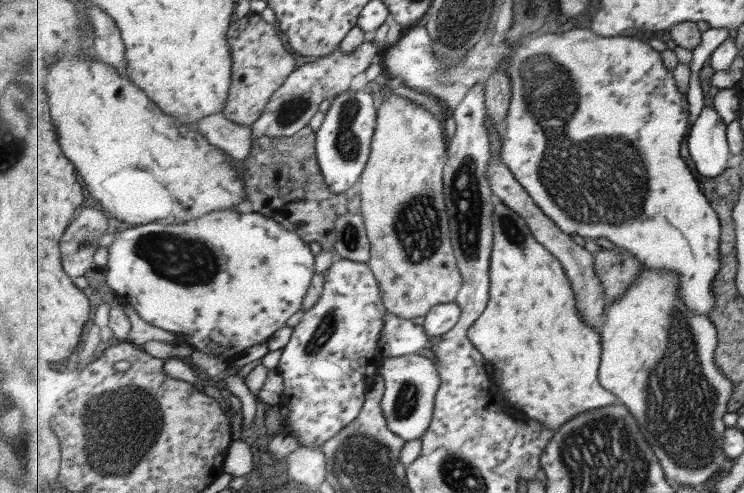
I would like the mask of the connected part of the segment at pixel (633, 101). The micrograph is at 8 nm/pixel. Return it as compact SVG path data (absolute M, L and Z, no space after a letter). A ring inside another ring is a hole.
M420 24L411 28L411 30L402 31L402 34L395 42L385 48L383 54L380 55L382 66L387 70L390 78L399 75L403 78L403 84L411 89L421 92L433 92L439 87L455 86L462 84L468 89L475 88L475 84L486 82L503 64L503 60L509 60L507 65L507 74L511 78L511 90L513 90L513 98L509 107L509 112L502 128L504 144L501 147L500 155L505 164L511 169L511 173L516 180L525 188L525 191L534 199L534 202L547 214L551 220L559 225L559 228L566 234L575 233L581 237L590 240L604 237L617 247L635 253L635 256L644 265L651 270L675 270L679 277L679 292L685 300L685 305L690 312L697 315L704 315L710 318L714 312L716 305L715 293L713 293L713 284L715 278L721 270L721 248L722 248L722 223L718 213L710 206L705 194L699 187L700 178L694 172L691 162L683 159L681 156L681 144L683 138L690 136L692 130L691 108L689 106L689 98L683 92L678 92L677 80L674 71L669 70L662 59L662 52L658 52L655 48L651 48L647 42L639 40L635 37L614 36L613 38L603 38L599 36L593 29L587 27L587 30L571 30L571 32L559 32L551 34L540 34L538 37L530 40L523 40L515 51L509 49L509 45L505 41L498 43L484 44L479 41L465 57L463 61L457 61L455 65L449 65L443 56L435 50L433 37L429 34L424 24Z

